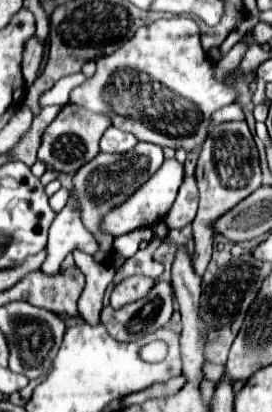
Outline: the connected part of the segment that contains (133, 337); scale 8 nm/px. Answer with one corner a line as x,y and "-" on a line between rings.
159,281
147,297
129,303
121,309
105,307
101,323
117,341
137,341
163,327
173,313
173,289
169,283

